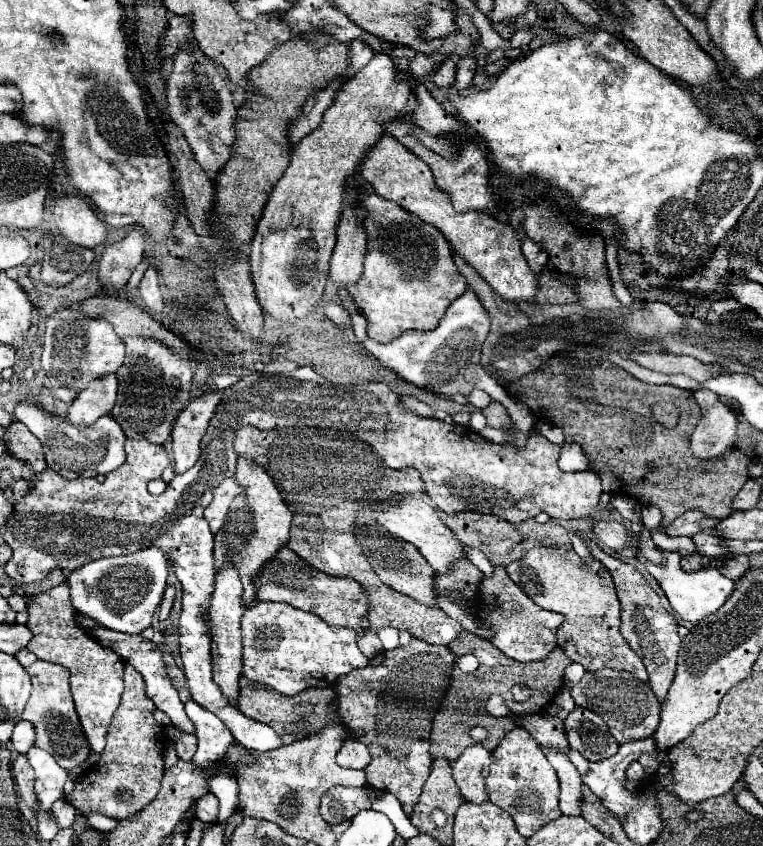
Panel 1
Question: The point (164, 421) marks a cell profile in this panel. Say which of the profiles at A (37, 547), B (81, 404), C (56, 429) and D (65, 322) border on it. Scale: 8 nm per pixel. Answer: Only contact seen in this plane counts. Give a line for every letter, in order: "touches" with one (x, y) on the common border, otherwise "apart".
A: touches (147, 440)
B: touches (117, 393)
C: touches (119, 425)
D: touches (123, 357)

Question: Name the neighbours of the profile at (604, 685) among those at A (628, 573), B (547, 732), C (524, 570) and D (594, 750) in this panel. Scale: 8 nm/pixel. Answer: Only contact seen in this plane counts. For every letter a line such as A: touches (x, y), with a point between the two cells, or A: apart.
A: touches (654, 692)
B: apart
C: touches (618, 670)
D: touches (602, 719)

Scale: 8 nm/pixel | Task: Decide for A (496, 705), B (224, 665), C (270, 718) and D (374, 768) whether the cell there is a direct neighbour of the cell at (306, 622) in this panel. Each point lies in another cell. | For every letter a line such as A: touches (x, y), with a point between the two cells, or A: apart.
A: apart
B: touches (241, 642)
C: touches (279, 691)
D: touches (351, 671)

